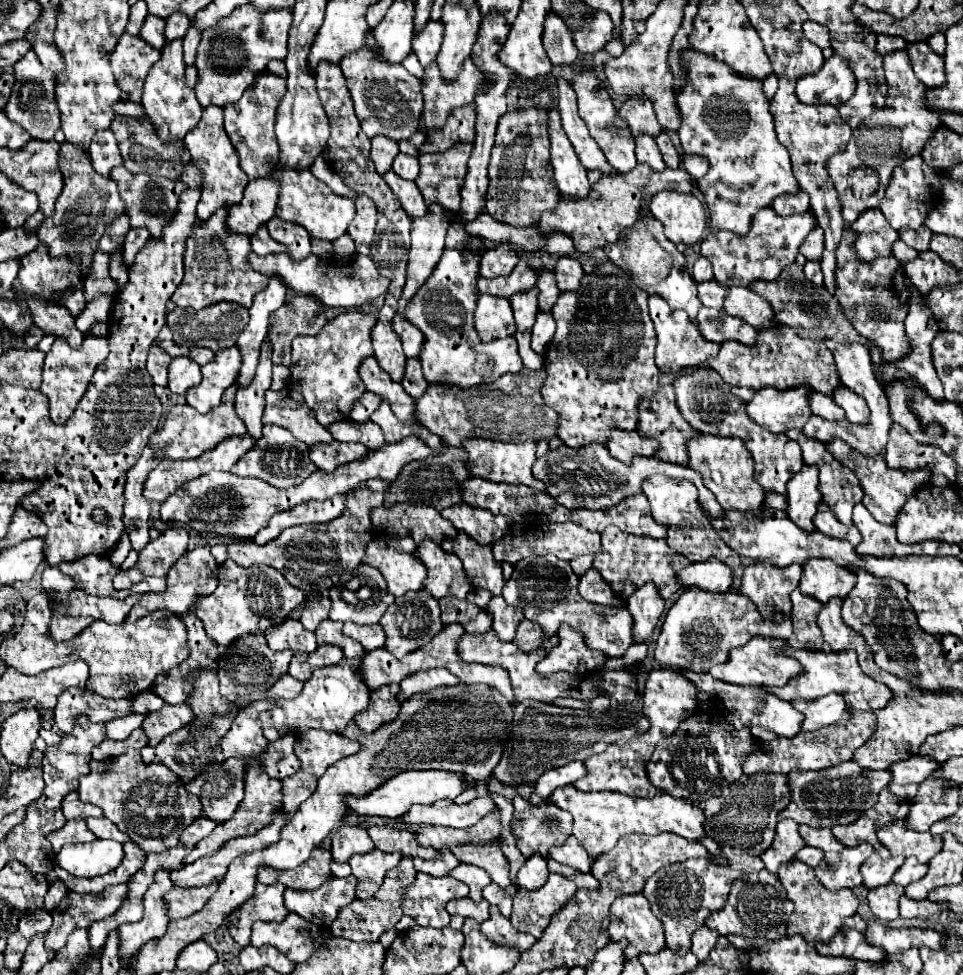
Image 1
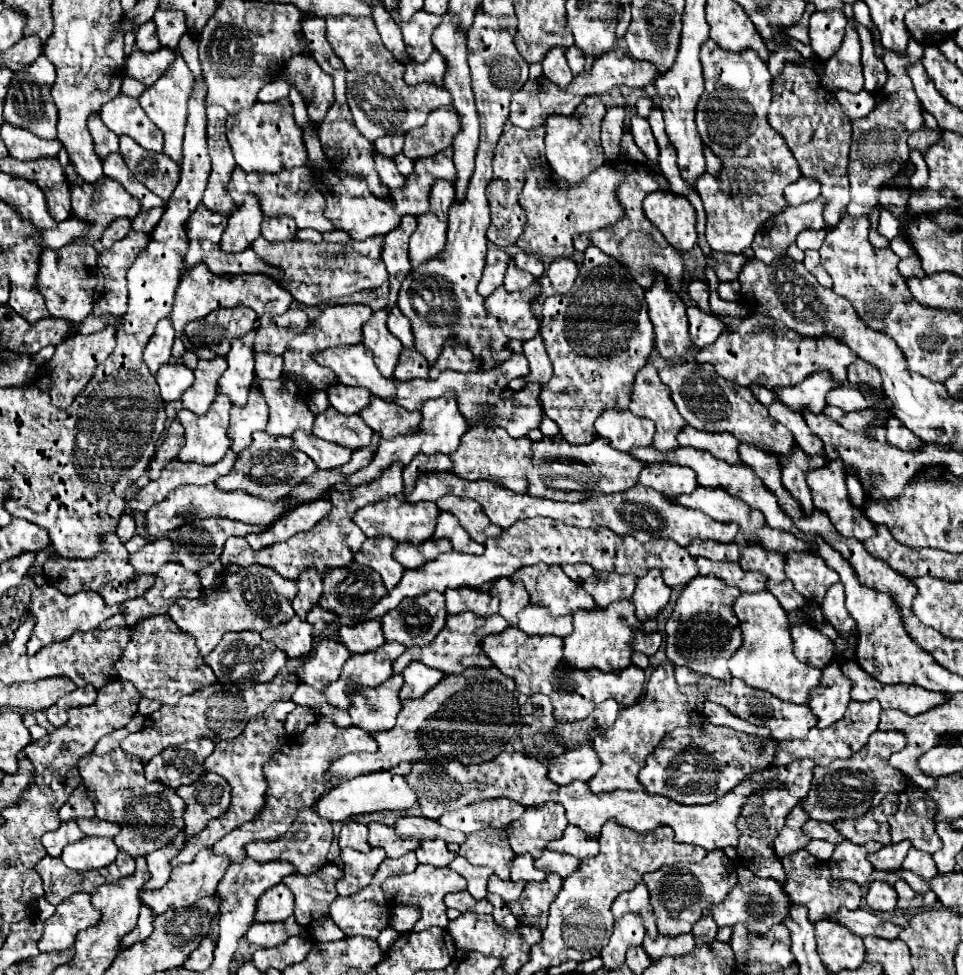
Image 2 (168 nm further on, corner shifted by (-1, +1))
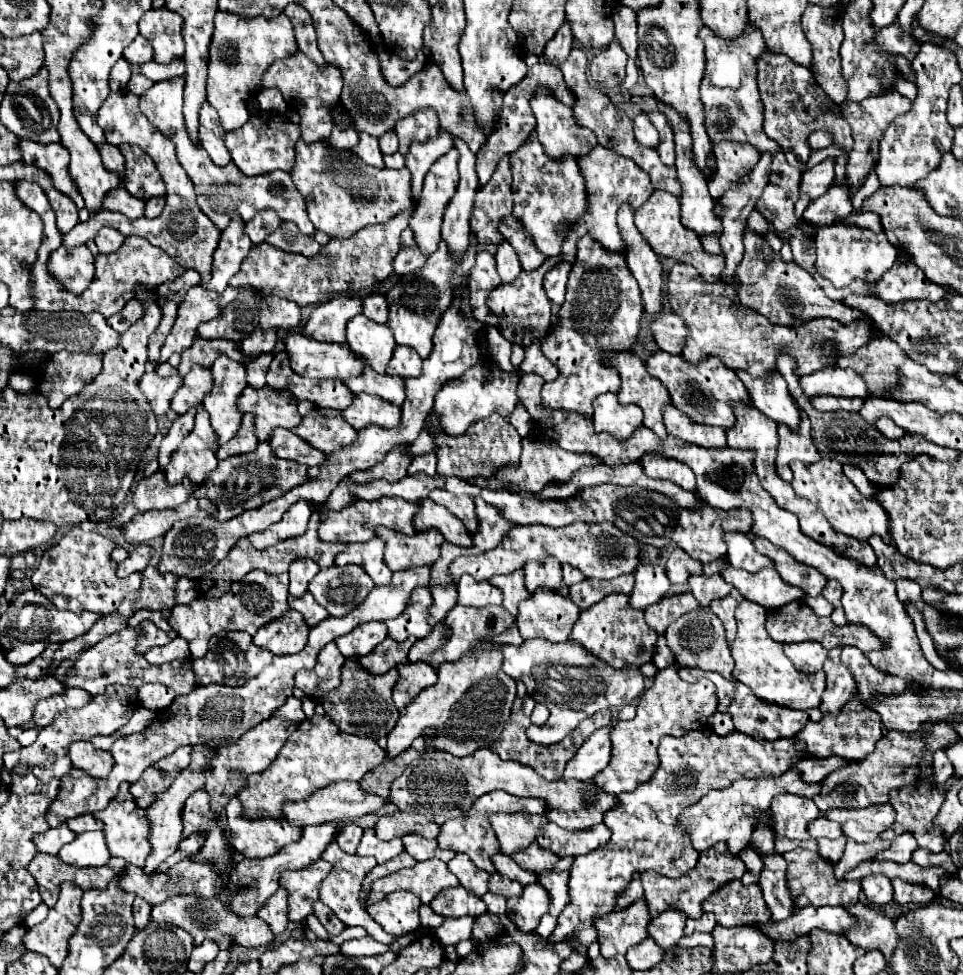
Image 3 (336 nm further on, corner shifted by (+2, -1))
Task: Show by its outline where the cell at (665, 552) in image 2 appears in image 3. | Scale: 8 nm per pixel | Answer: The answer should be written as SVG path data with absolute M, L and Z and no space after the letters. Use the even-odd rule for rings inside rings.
M679 547L663 549L659 555L659 561L665 565L667 577L671 583L687 583L691 575L701 575L703 571L703 563L697 563Z

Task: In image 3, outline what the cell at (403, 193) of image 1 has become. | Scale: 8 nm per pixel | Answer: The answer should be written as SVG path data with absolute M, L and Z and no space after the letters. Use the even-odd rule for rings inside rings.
M359 133L359 143L353 147L353 151L355 151L367 165L383 167L383 153L381 153L381 149L379 149L379 139L377 139L377 137Z

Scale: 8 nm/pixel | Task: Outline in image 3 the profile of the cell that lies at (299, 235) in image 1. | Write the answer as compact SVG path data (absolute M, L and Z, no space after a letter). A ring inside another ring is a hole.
M263 209L263 211L257 211L255 217L245 225L245 235L255 243L263 243L263 239L273 233L277 227L281 225L281 219L279 215L273 211L273 209Z

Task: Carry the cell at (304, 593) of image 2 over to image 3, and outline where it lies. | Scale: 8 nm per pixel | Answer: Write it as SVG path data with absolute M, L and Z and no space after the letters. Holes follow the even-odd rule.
M295 559L289 565L289 579L291 579L289 593L295 595L295 597L301 597L307 591L309 581L317 575L317 571L319 571L319 565L315 561L311 561L311 559Z

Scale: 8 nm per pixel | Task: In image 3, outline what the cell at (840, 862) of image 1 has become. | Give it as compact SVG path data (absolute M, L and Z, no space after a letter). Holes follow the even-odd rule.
M847 839L847 847L845 847L845 855L841 857L841 861L839 863L835 863L835 875L839 877L839 879L843 879L843 875L849 871L849 869L853 869L853 867L857 867L861 861L865 861L865 859L871 859L871 857L875 857L875 847L871 845L871 843L857 843L857 841L853 841L853 839Z

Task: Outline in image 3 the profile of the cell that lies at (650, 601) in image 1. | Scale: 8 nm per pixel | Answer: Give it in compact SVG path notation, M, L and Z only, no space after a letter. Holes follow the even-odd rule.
M641 563L635 571L635 587L631 591L629 605L635 609L645 609L669 593L669 579L665 567Z

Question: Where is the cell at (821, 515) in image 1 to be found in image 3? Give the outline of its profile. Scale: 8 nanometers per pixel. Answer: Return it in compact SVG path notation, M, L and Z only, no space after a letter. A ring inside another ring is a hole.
M819 459L815 463L793 461L793 463L789 463L789 467L793 471L791 487L793 487L795 495L815 503L837 533L843 533L857 541L867 541L869 537L877 535L883 539L883 543L895 547L895 541L889 531L887 511L881 507L881 503L875 497L865 497L855 489L855 485L843 475L843 463L839 463L835 459Z

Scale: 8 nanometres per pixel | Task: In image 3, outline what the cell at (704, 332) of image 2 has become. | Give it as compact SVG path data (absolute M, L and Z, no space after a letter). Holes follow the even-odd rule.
M659 313L651 319L651 337L659 345L661 351L669 351L673 355L681 355L681 347L685 343L685 323L671 313Z

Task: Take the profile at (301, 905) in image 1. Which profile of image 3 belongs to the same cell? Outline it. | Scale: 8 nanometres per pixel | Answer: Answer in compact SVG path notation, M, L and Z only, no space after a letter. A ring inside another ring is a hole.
M317 859L305 869L297 871L283 871L281 873L281 887L289 891L289 919L293 923L301 923L305 917L313 913L313 901L317 901L317 887L321 879L331 871L331 863Z

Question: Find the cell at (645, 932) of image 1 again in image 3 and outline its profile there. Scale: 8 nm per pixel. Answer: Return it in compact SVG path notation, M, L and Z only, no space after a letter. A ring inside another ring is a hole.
M633 877L631 883L625 887L625 891L617 897L615 901L615 911L621 911L625 907L629 907L633 901L641 899L643 897L643 887L641 887L641 879L639 877Z

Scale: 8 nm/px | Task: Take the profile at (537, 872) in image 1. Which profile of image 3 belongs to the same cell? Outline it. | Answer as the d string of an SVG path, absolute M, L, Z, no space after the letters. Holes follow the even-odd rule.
M497 853L493 855L493 865L497 869L497 873L513 879L513 881L519 881L521 885L529 885L529 883L535 883L535 873L533 871L525 871L521 869L517 863L513 863L513 859L509 855L503 855L503 853Z

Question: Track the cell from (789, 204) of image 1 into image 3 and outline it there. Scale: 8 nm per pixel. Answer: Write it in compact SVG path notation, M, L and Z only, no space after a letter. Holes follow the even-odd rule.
M821 161L813 169L803 173L801 181L801 195L809 195L811 199L821 197L831 185L833 185L835 173L833 173L833 163L831 161Z

